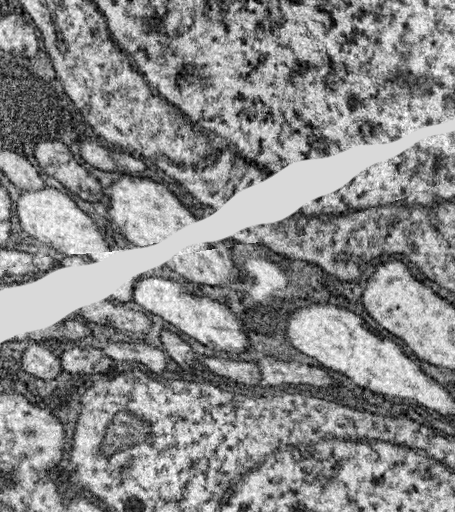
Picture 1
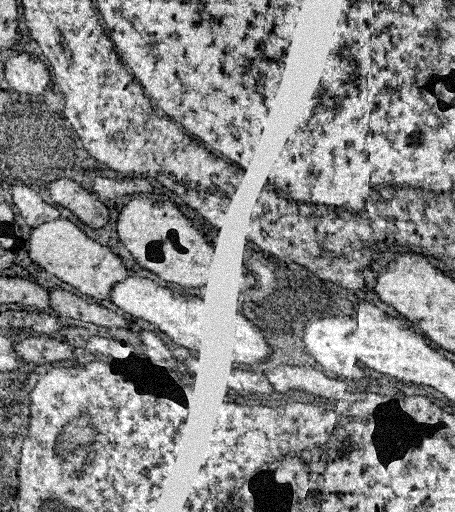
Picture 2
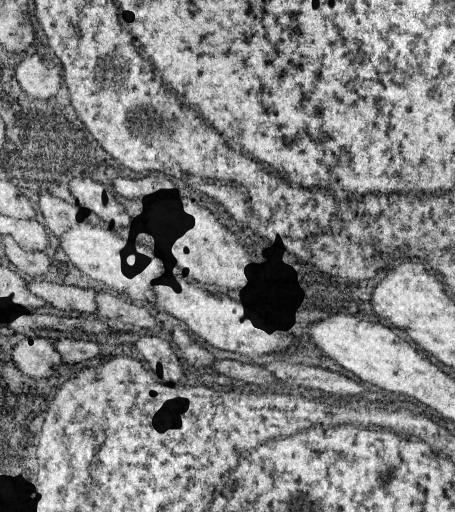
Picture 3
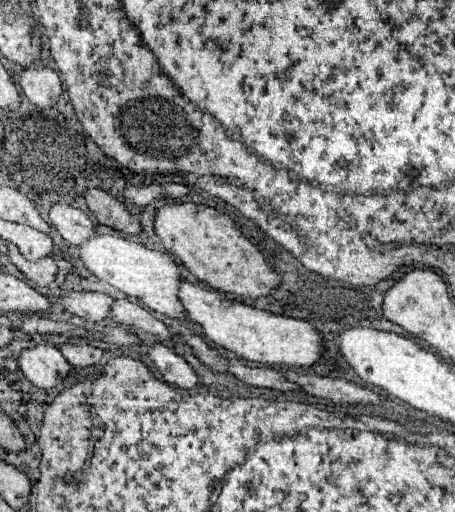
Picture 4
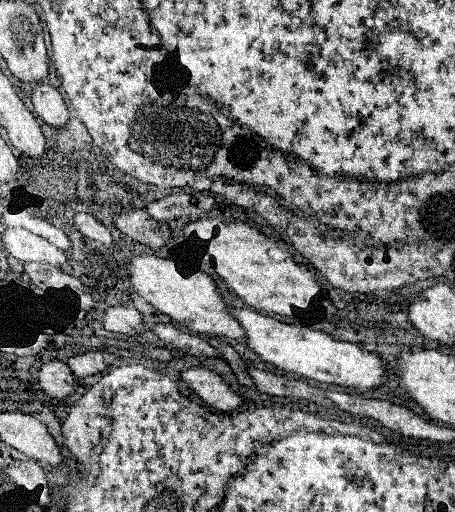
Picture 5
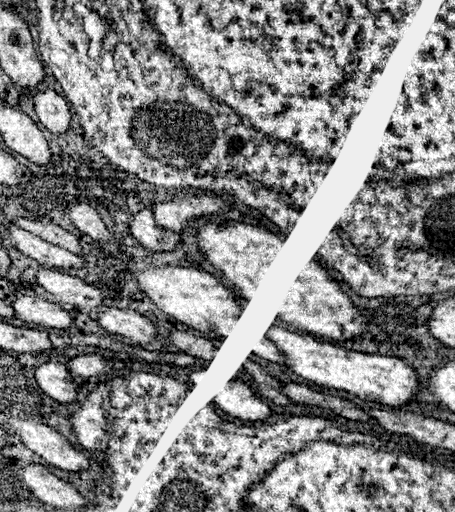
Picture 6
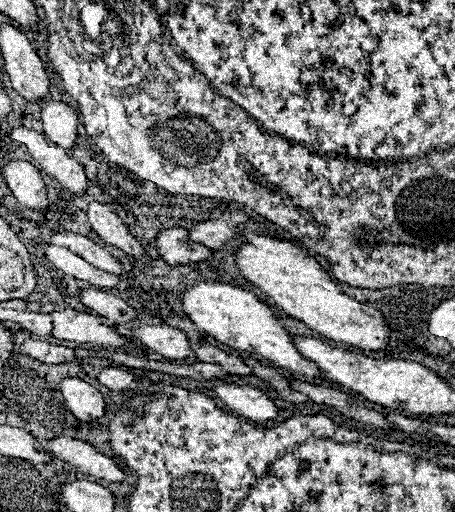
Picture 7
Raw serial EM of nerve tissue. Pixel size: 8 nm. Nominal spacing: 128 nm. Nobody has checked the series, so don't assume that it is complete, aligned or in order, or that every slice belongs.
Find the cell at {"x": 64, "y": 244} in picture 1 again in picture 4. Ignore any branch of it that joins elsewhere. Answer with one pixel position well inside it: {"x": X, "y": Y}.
{"x": 144, "y": 274}

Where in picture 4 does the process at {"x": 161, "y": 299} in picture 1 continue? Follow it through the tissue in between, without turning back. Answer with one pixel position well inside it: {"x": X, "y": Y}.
{"x": 262, "y": 337}

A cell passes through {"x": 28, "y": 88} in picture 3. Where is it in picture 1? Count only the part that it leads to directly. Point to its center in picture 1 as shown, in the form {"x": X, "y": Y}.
{"x": 11, "y": 33}

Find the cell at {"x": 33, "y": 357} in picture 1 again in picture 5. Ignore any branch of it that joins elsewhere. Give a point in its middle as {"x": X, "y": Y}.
{"x": 55, "y": 378}

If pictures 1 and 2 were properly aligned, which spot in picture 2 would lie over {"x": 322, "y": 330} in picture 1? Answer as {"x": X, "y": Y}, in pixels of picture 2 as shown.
{"x": 321, "y": 330}

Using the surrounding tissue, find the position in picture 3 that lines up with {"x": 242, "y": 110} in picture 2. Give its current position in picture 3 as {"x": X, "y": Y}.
{"x": 257, "y": 103}

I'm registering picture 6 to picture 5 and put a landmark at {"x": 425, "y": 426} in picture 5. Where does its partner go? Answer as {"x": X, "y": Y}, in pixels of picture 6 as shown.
{"x": 432, "y": 430}

